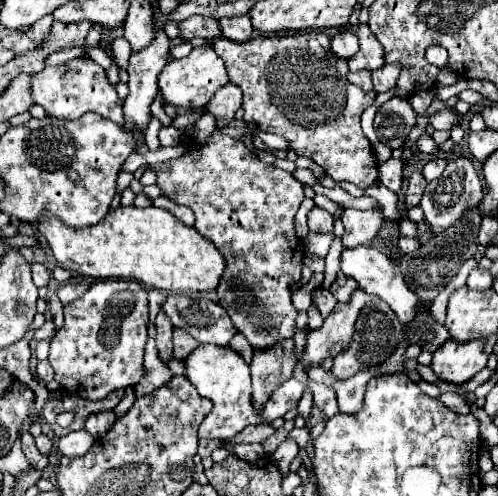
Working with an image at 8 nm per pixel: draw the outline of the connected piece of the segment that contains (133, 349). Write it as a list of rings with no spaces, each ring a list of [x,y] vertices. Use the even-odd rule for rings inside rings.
[[[126,280],[124,282],[94,282],[84,292],[84,296],[80,296],[76,302],[70,302],[68,306],[64,306],[64,326],[50,340],[50,356],[48,356],[48,360],[50,360],[50,364],[52,364],[54,372],[56,372],[56,382],[62,384],[70,392],[82,390],[86,400],[104,400],[114,390],[136,386],[146,376],[146,370],[144,370],[144,348],[146,348],[146,338],[148,338],[146,330],[148,330],[148,294],[146,294],[146,290],[138,282],[126,282]]]

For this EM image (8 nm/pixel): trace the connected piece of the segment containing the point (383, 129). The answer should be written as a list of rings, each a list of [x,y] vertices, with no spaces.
[[[394,96],[378,108],[378,114],[374,118],[374,128],[382,144],[390,148],[400,148],[408,140],[414,122],[416,122],[416,112],[412,110],[410,102]]]

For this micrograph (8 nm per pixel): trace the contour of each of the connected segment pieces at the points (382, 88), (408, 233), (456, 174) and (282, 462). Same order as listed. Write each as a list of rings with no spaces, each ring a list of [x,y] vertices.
[[[384,64],[382,68],[372,72],[372,80],[374,80],[374,90],[380,92],[388,92],[390,88],[396,86],[396,80],[400,76],[400,64]]]
[[[400,218],[396,220],[396,225],[401,236],[410,238],[414,238],[416,236],[417,223],[412,222],[407,218]]]
[[[456,158],[456,160],[448,162],[448,166],[440,178],[432,180],[426,186],[424,196],[420,200],[420,208],[424,212],[424,218],[428,220],[430,230],[434,232],[434,236],[438,236],[444,230],[448,230],[450,226],[454,226],[456,220],[460,220],[468,210],[478,206],[480,200],[482,200],[482,184],[480,184],[480,178],[478,178],[472,162],[468,158]]]
[[[282,442],[278,448],[276,448],[276,452],[272,454],[272,460],[274,460],[274,464],[276,464],[276,468],[282,472],[282,476],[286,478],[288,476],[288,472],[290,472],[290,462],[294,460],[298,456],[298,446],[296,446],[296,442]]]

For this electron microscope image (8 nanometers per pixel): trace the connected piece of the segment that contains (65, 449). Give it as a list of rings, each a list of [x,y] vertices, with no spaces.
[[[82,429],[61,437],[58,440],[58,450],[60,454],[68,458],[76,458],[76,456],[84,456],[92,444],[94,444],[94,438],[85,429]]]

